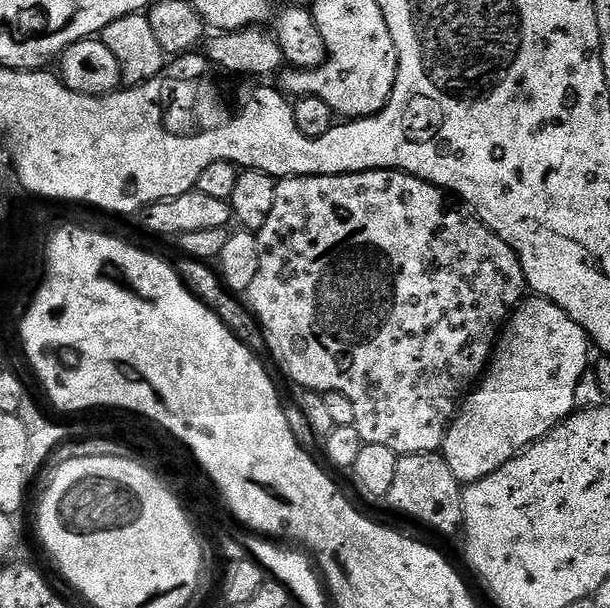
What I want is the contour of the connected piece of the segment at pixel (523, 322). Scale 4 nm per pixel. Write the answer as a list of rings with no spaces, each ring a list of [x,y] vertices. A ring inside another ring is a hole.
[[[527,297],[511,313],[495,345],[494,353],[490,356],[485,374],[459,405],[440,451],[459,482],[479,482],[484,476],[504,468],[508,460],[545,438],[565,418],[575,413],[574,401],[578,398],[578,385],[581,384],[582,377],[585,374],[587,377],[588,374],[590,350],[592,351],[592,343],[580,324],[571,320],[549,298]]]

